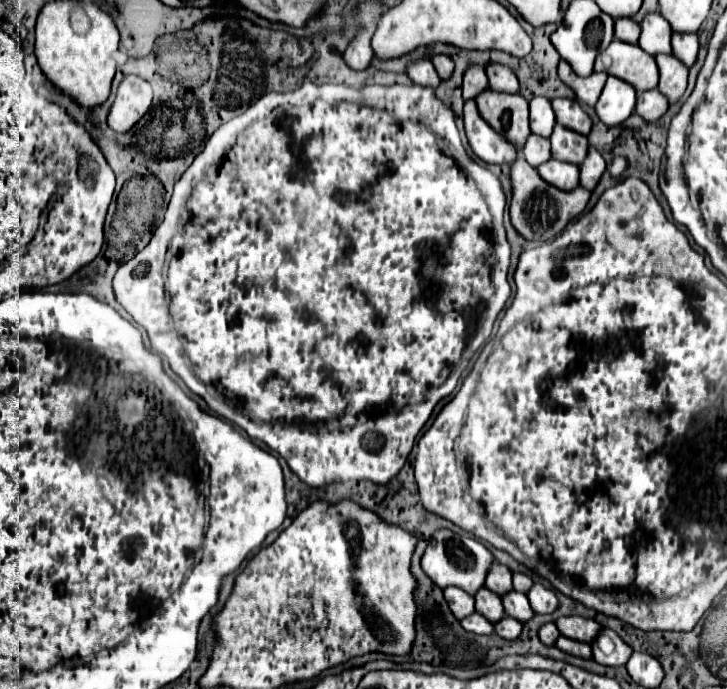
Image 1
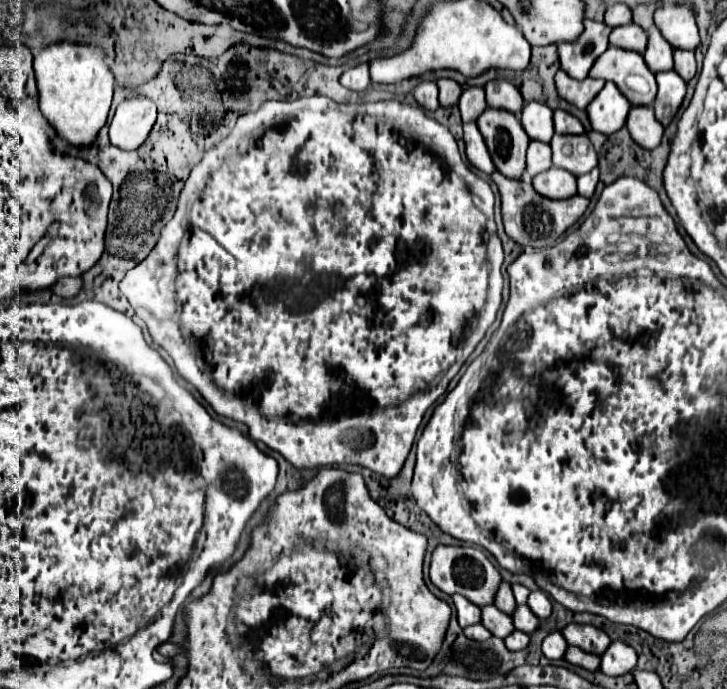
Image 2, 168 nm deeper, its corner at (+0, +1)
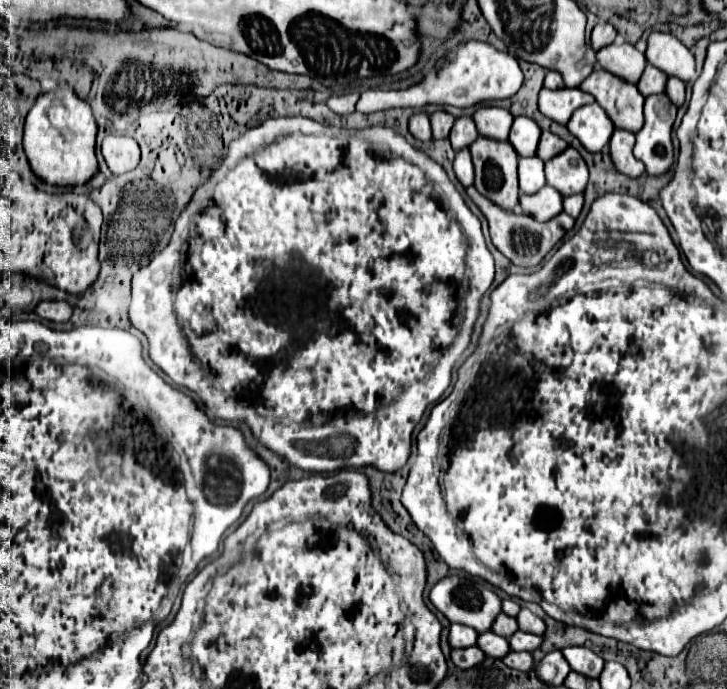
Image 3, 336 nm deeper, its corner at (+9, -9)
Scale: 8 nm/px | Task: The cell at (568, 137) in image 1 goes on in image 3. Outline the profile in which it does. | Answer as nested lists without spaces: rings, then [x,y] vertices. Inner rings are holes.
[[[567,147],[563,153],[549,159],[545,163],[545,175],[547,185],[555,187],[563,197],[583,193],[589,179],[587,165],[573,147]]]

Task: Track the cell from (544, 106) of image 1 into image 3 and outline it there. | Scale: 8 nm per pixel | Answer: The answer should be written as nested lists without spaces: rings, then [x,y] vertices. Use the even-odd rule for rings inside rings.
[[[515,117],[511,133],[509,133],[509,143],[517,151],[519,157],[533,157],[537,151],[541,129],[533,119],[529,117]]]

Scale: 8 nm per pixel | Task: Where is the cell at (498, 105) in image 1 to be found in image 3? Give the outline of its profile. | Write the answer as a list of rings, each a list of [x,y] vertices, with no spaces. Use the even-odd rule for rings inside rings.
[[[479,137],[471,147],[473,167],[475,167],[475,187],[481,195],[485,195],[489,201],[493,201],[497,207],[505,211],[513,211],[513,207],[519,203],[519,185],[517,185],[517,159],[519,155],[513,151],[509,143],[495,143],[495,139]]]

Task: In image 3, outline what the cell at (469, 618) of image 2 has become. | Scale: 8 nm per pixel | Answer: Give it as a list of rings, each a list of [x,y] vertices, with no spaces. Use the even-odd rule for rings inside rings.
[[[451,625],[451,633],[449,633],[449,643],[453,649],[465,649],[465,647],[473,647],[477,643],[477,631],[473,631],[471,627],[461,627],[461,625]]]

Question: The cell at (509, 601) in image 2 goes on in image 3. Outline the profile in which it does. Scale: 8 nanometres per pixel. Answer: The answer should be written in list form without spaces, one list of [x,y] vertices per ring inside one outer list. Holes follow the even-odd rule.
[[[499,613],[497,619],[495,619],[495,623],[493,623],[493,633],[501,635],[501,637],[505,637],[505,639],[509,639],[517,629],[519,629],[517,621],[515,621],[513,617],[505,615],[505,613]]]

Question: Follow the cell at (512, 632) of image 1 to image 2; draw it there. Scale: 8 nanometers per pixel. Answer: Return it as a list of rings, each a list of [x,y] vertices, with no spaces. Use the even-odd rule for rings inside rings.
[[[514,629],[506,639],[504,639],[504,643],[506,643],[506,647],[510,649],[510,651],[520,651],[520,649],[524,649],[526,645],[528,645],[528,635],[526,633],[522,633],[522,631],[518,631],[518,629]]]

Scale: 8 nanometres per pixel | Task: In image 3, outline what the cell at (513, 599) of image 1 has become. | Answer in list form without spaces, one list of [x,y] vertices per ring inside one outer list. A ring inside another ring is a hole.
[[[517,631],[511,639],[509,639],[509,643],[511,643],[511,649],[513,651],[535,651],[541,643],[543,643],[543,639],[539,637],[539,635],[533,635],[533,633],[525,633],[525,631]]]

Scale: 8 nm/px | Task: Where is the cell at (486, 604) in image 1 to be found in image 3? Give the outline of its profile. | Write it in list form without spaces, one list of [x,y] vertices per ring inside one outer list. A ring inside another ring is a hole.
[[[487,631],[485,635],[479,635],[477,647],[479,647],[487,657],[493,657],[493,659],[503,659],[503,657],[511,651],[509,641],[507,641],[507,639],[501,639],[499,635],[493,635],[491,631]]]

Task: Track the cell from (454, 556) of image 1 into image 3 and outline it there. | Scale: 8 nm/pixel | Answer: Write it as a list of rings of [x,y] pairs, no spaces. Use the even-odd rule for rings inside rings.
[[[453,575],[453,577],[441,579],[431,589],[429,599],[451,623],[461,623],[461,625],[473,627],[477,633],[489,631],[495,617],[501,613],[501,599],[495,595],[495,591],[487,583],[483,583],[481,579],[475,579],[469,575],[465,575],[465,577]]]

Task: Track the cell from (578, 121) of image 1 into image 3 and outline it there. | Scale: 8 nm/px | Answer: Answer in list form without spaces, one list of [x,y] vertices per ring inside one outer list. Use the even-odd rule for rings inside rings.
[[[543,131],[541,139],[539,139],[539,147],[537,147],[537,157],[543,161],[549,161],[551,157],[559,155],[565,147],[567,147],[567,143],[561,137],[553,135],[551,131]]]

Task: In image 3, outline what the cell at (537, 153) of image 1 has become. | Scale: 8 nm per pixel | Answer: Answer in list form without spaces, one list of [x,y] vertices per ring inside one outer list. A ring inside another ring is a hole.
[[[521,157],[519,159],[519,189],[523,193],[535,193],[545,185],[543,161],[537,157]]]

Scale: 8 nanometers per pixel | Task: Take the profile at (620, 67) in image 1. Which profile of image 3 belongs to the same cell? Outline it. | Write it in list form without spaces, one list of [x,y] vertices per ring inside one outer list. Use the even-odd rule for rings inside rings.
[[[595,69],[593,75],[585,79],[579,87],[591,93],[607,117],[613,121],[615,129],[625,129],[637,133],[643,127],[643,95],[633,83],[627,83],[603,69]]]

